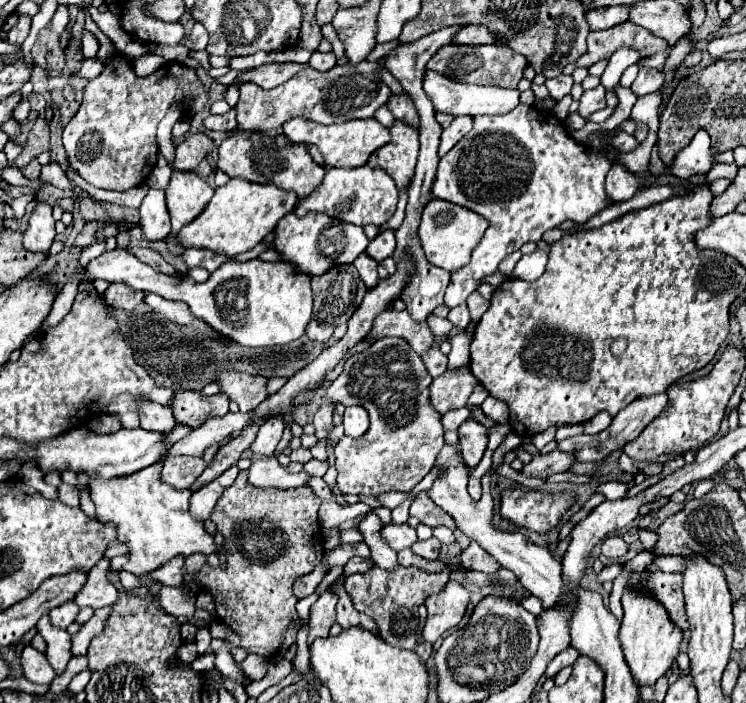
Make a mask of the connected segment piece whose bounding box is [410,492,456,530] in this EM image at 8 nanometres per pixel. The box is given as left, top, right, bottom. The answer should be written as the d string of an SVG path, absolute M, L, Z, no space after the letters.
M428 492L416 494L414 504L410 506L410 516L416 516L416 518L418 518L422 524L426 524L426 526L438 526L438 524L442 524L442 526L448 526L450 530L456 528L456 524L454 524L454 520L450 518L450 514L444 512L440 506L436 506L436 504L430 500Z

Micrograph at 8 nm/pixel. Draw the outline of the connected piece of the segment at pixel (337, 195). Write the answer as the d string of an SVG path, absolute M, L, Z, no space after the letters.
M364 164L360 168L330 168L322 180L322 184L304 200L298 202L296 214L304 216L306 210L314 212L324 212L332 218L352 222L356 226L382 226L386 224L392 214L396 212L398 204L398 188L392 176L380 168L372 168L370 164Z

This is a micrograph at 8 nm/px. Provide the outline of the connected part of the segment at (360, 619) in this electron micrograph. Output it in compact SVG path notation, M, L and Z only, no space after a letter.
M342 574L330 588L336 588L336 596L338 596L338 624L342 628L350 628L350 626L362 626L374 634L378 634L376 630L376 624L372 618L368 618L366 614L360 614L354 606L352 606L352 598L348 596L346 588L344 588L344 580L346 576Z

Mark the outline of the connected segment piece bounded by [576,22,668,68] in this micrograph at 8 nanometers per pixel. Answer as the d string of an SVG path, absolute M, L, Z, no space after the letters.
M624 22L608 30L590 32L588 50L576 60L576 66L590 68L598 60L606 60L608 56L612 56L612 52L616 52L622 46L636 48L636 52L640 52L640 58L664 52L664 48L668 48L664 40L660 40L658 36L652 36L652 32L644 32L644 28L636 28L636 24Z

